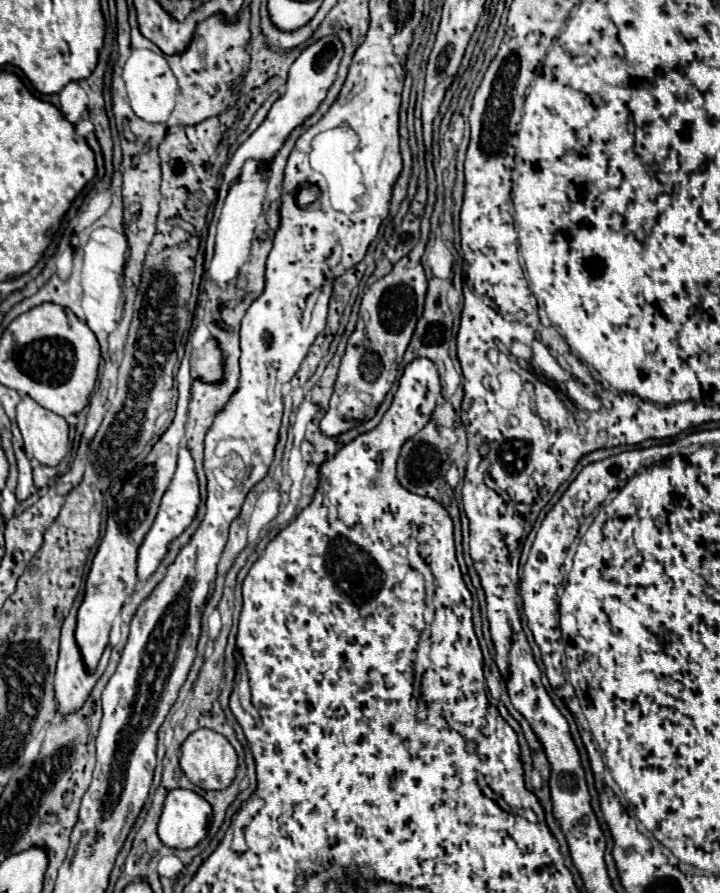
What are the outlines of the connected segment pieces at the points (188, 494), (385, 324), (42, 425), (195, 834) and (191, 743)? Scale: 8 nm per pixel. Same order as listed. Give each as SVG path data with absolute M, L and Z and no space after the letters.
M182 446L180 454L178 454L176 474L174 474L168 490L162 496L158 516L156 516L150 532L146 534L146 538L140 546L140 552L138 552L138 578L140 580L146 580L158 568L160 560L164 558L164 554L168 550L168 542L174 540L176 536L180 536L186 526L190 526L190 522L196 516L198 504L200 504L200 492L198 492L198 478L196 478L196 472L194 472L194 462L192 462L192 456L188 454L188 450Z
M430 200L428 208L426 208L426 214L422 218L422 240L418 244L418 248L414 248L408 256L404 256L392 270L390 274L386 274L382 280L374 282L366 294L362 296L362 304L360 304L360 312L358 312L358 324L356 324L356 330L350 334L348 338L348 344L346 344L346 352L342 356L342 362L340 362L340 368L338 368L338 380L336 380L336 386L334 386L334 394L332 394L332 400L330 400L330 410L326 412L326 416L322 418L320 422L320 428L326 436L338 436L350 428L354 428L354 422L362 422L362 420L368 420L374 416L378 404L384 400L386 392L392 388L394 384L394 378L398 374L398 364L402 362L402 356L404 356L404 350L406 346L410 344L410 338L412 338L412 332L416 328L416 322L420 318L420 314L424 312L424 296L426 296L426 286L428 286L428 280L426 280L426 274L424 274L424 268L422 268L422 262L420 262L420 256L424 252L424 246L428 242L428 234L430 234L430 214L432 214L432 204L434 200Z
M24 396L18 406L18 428L24 438L24 450L28 458L36 458L44 466L58 466L68 452L68 424L62 416L42 408L30 396Z
M170 790L158 822L158 836L170 848L192 848L208 832L210 804L192 790Z
M194 730L180 746L180 768L190 782L204 790L224 790L236 776L238 756L232 744L214 730Z

